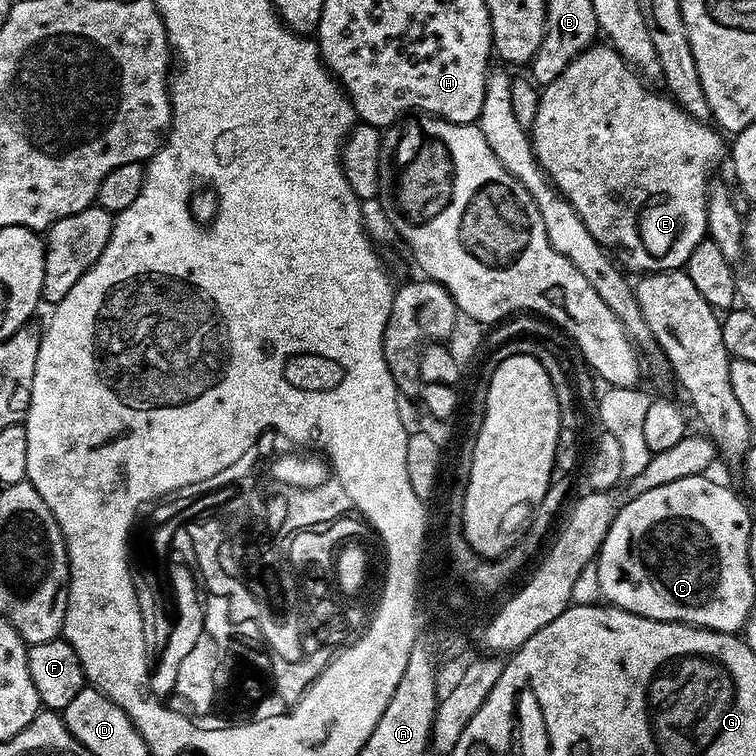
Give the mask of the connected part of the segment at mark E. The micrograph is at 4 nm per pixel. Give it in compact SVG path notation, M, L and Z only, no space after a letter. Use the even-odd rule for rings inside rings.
M600 42L595 46L579 52L574 59L554 78L554 82L543 85L540 101L538 102L538 114L534 116L534 122L530 129L532 149L536 155L536 161L540 163L540 169L552 184L567 198L570 206L582 218L586 230L603 248L629 273L647 274L649 272L671 272L685 267L694 254L694 246L702 242L708 235L707 230L707 190L711 173L720 160L720 155L725 155L726 144L720 141L721 133L711 123L703 120L696 120L690 113L684 111L671 96L655 92L654 87L649 86L642 79L640 72L632 67L607 43Z

